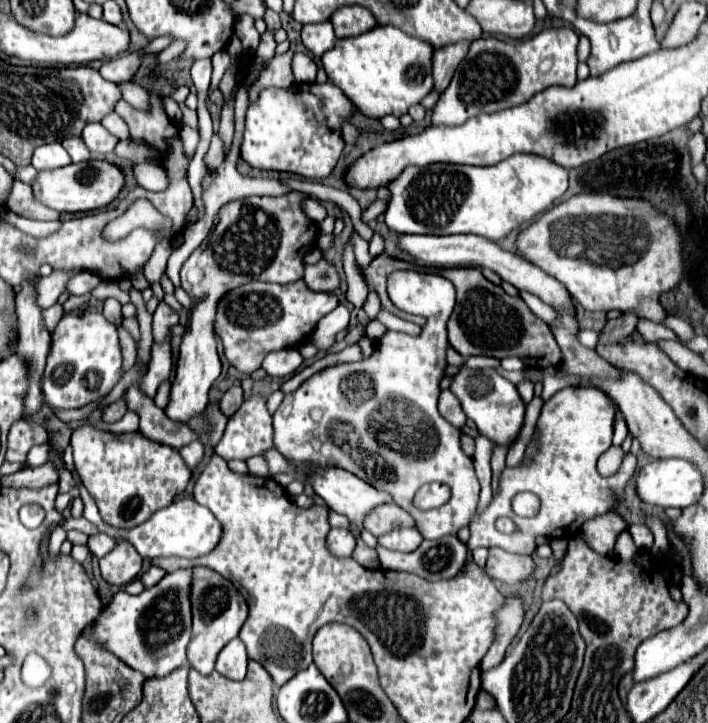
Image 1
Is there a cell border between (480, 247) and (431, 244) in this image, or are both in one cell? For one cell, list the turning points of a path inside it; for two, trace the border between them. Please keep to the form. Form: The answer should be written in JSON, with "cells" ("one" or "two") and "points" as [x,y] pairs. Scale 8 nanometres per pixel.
{"cells":"one","points":[[454,242]]}

